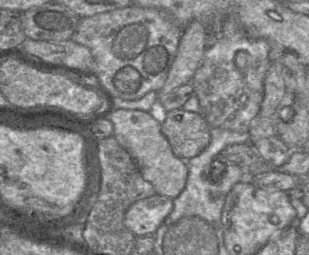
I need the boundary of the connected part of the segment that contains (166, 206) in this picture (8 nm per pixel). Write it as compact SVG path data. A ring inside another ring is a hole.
M156 194L131 204L123 222L136 237L154 235L172 209L172 198Z

